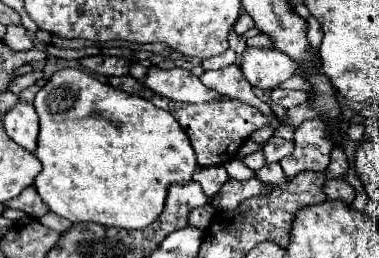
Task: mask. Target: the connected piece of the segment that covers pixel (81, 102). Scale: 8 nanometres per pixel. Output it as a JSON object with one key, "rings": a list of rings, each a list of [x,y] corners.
{"rings":[[[78,68],[58,70],[36,94],[34,108],[40,116],[38,148],[34,154],[42,162],[42,172],[34,180],[34,188],[50,212],[72,224],[96,222],[126,230],[146,228],[160,216],[168,188],[172,184],[188,184],[198,168],[188,136],[170,112],[156,108],[140,96],[102,84]]]}

